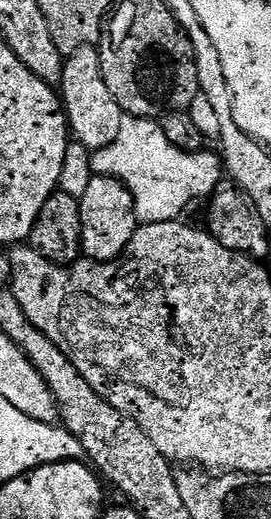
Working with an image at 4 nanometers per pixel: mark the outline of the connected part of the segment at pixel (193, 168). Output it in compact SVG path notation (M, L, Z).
M125 117L117 137L101 149L91 151L91 170L96 175L119 179L133 193L135 218L140 224L178 220L194 199L206 200L224 182L222 158L210 149L182 151L169 145L169 137L154 119Z

